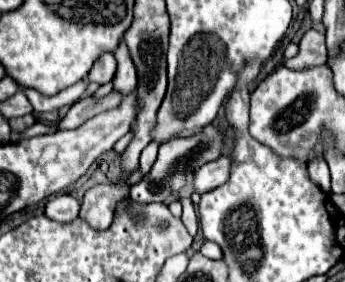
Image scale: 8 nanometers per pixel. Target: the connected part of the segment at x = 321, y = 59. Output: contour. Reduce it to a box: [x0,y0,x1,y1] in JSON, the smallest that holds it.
[284,29,326,69]

